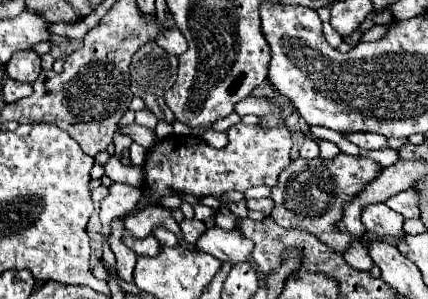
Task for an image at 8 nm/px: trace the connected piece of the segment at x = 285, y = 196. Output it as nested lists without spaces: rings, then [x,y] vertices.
[[[338,153],[332,159],[304,159],[298,157],[294,159],[278,177],[278,185],[272,189],[272,199],[274,199],[274,209],[272,209],[272,219],[290,229],[304,229],[316,235],[324,245],[328,245],[330,251],[344,255],[352,241],[362,241],[362,237],[346,235],[338,229],[338,223],[342,221],[342,211],[354,195],[362,193],[362,189],[372,183],[378,175],[382,173],[382,167],[362,155],[348,155],[348,153]]]

